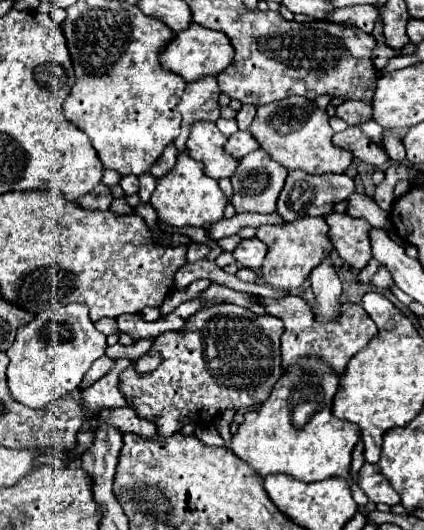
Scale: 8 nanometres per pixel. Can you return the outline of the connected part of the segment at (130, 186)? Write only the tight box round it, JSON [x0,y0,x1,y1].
[119,175,139,195]

